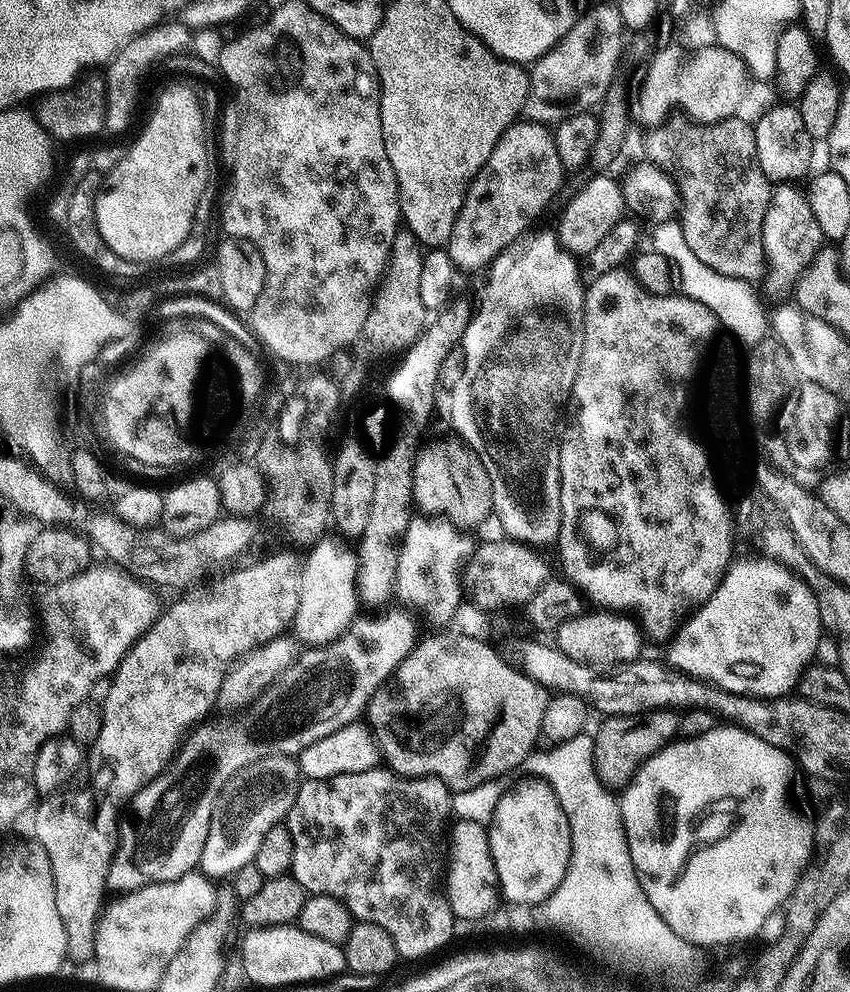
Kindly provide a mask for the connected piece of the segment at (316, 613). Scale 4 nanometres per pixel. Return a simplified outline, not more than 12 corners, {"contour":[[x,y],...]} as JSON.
{"contour":[[321,538],[302,564],[294,621],[304,646],[357,619],[358,556]]}

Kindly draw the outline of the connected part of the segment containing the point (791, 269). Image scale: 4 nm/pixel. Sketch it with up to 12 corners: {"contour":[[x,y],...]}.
{"contour":[[795,183],[776,184],[762,222],[763,295],[803,277],[825,243]]}

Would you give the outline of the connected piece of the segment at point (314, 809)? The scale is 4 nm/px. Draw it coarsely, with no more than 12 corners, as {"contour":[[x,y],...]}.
{"contour":[[384,766],[305,779],[290,875],[382,926],[453,939],[453,793]]}

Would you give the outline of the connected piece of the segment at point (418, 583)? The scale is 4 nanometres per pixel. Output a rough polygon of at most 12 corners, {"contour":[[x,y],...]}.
{"contour":[[413,515],[395,595],[448,626],[474,541],[449,520]]}

